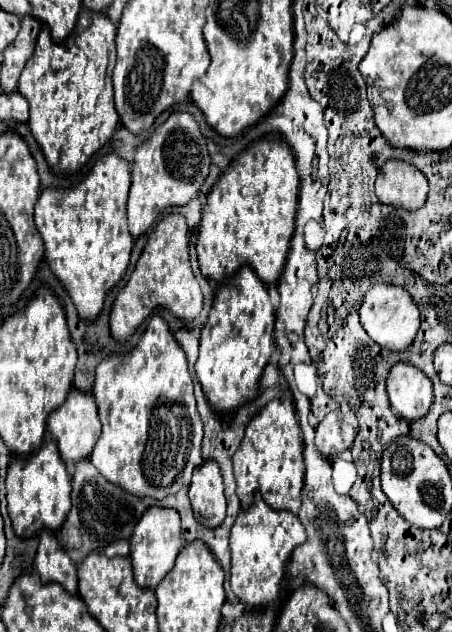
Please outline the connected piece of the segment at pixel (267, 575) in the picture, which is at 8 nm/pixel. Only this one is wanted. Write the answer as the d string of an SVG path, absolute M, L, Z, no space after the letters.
M255 495L249 509L241 509L231 527L231 589L247 607L267 607L279 599L279 583L291 551L305 541L305 529L291 511L273 511Z

